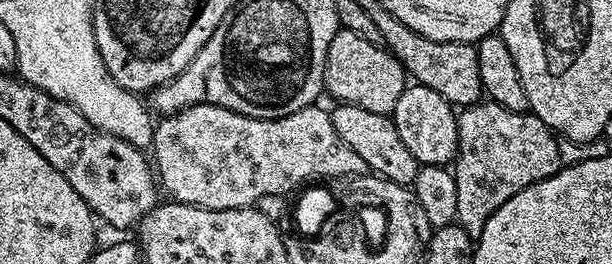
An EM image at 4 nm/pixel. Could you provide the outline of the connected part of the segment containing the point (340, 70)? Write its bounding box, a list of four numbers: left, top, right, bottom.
[324,27,406,116]

